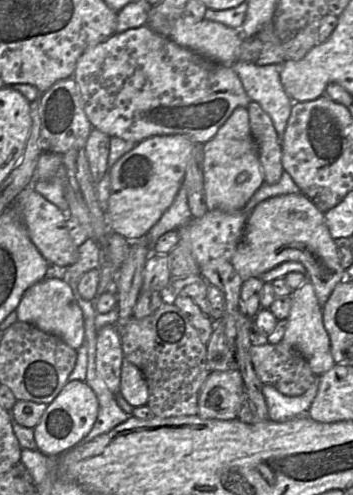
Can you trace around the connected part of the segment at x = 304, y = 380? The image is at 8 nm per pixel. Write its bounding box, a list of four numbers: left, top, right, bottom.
[252,343,318,396]

